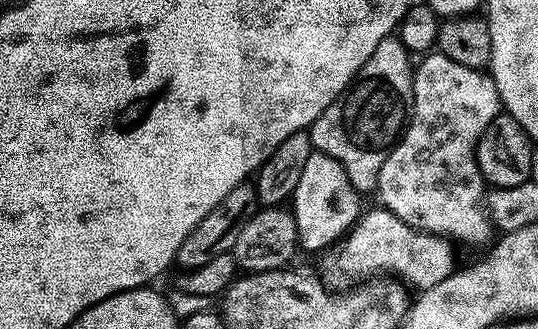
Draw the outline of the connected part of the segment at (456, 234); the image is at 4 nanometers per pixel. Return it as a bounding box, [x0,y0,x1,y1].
[378,53,500,247]

